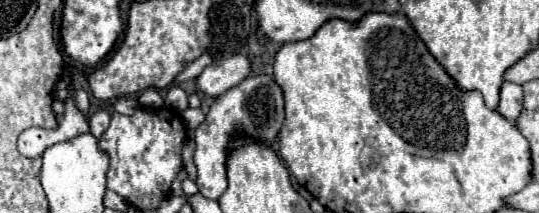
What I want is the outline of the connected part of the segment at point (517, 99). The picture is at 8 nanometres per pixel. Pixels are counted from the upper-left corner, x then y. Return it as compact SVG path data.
M503 82L501 102L499 102L497 112L515 124L517 116L521 114L521 108L523 108L523 88L513 82Z

